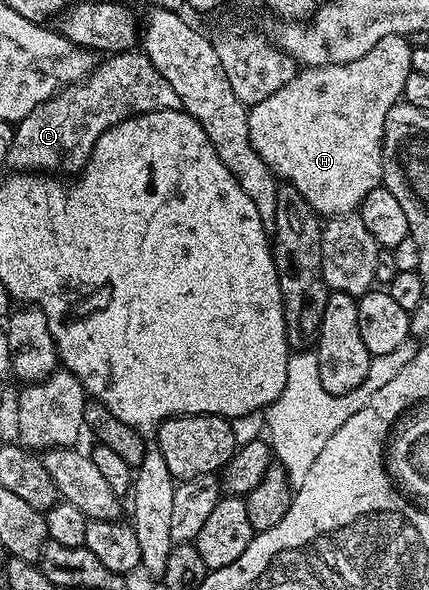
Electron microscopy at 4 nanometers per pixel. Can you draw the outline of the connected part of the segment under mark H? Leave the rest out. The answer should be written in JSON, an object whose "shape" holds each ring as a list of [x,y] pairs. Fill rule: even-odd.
{"shape":[[[385,35],[385,39],[381,39],[381,43],[377,43],[377,47],[373,47],[373,51],[369,51],[365,55],[361,55],[361,59],[353,59],[353,63],[341,63],[340,65],[316,65],[314,67],[303,67],[296,72],[293,79],[289,79],[289,83],[285,83],[285,87],[281,87],[281,91],[273,91],[273,95],[269,95],[269,99],[261,99],[261,103],[250,106],[247,114],[249,115],[249,139],[253,143],[253,147],[257,151],[257,155],[261,155],[261,159],[265,159],[265,163],[275,172],[276,178],[280,182],[293,186],[297,191],[301,191],[301,195],[309,203],[309,207],[313,207],[315,212],[324,218],[330,219],[340,217],[342,213],[353,213],[362,205],[365,195],[369,195],[369,191],[380,188],[383,183],[383,132],[385,131],[385,115],[389,115],[389,111],[393,106],[400,104],[403,88],[405,87],[405,79],[409,79],[411,74],[411,50],[412,42],[407,37],[401,35]]]}

